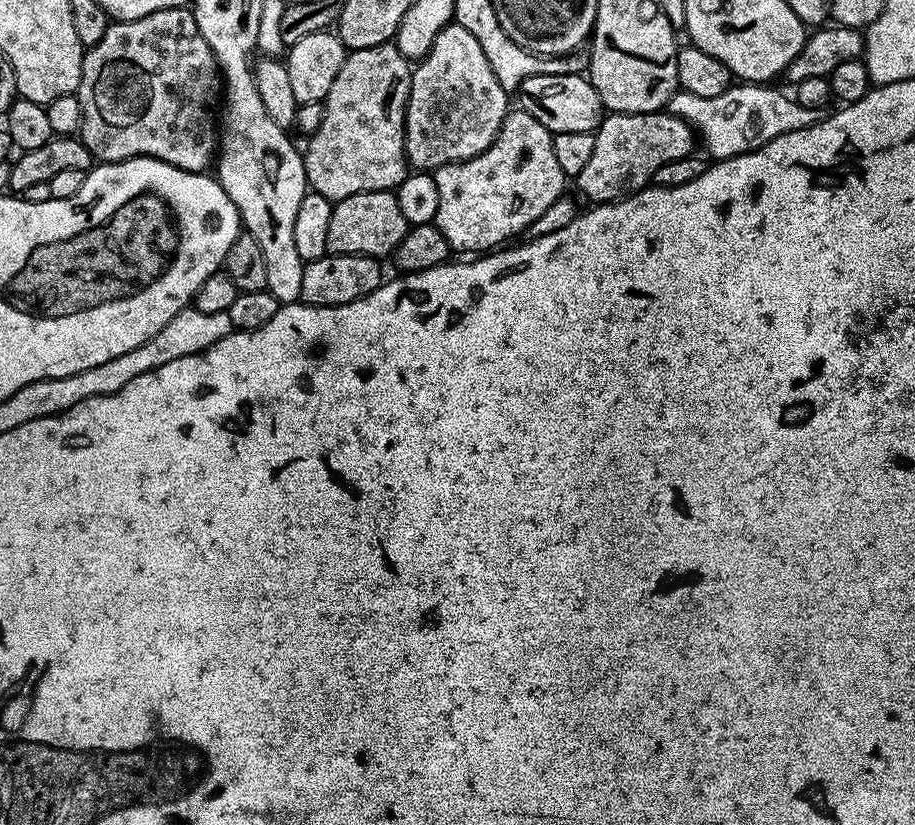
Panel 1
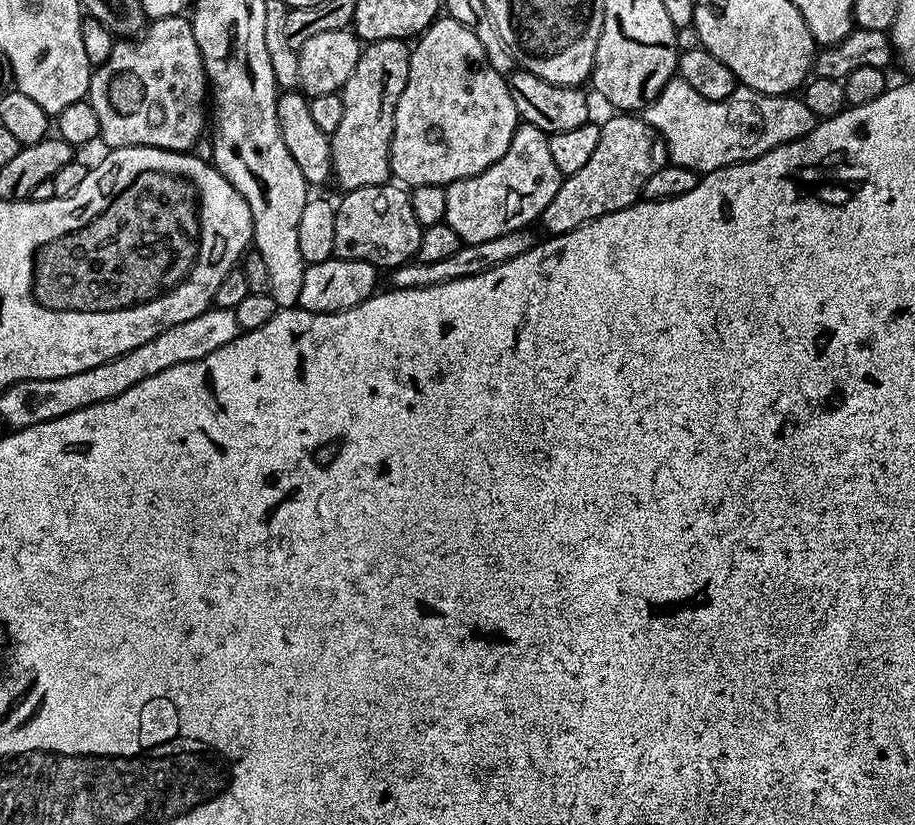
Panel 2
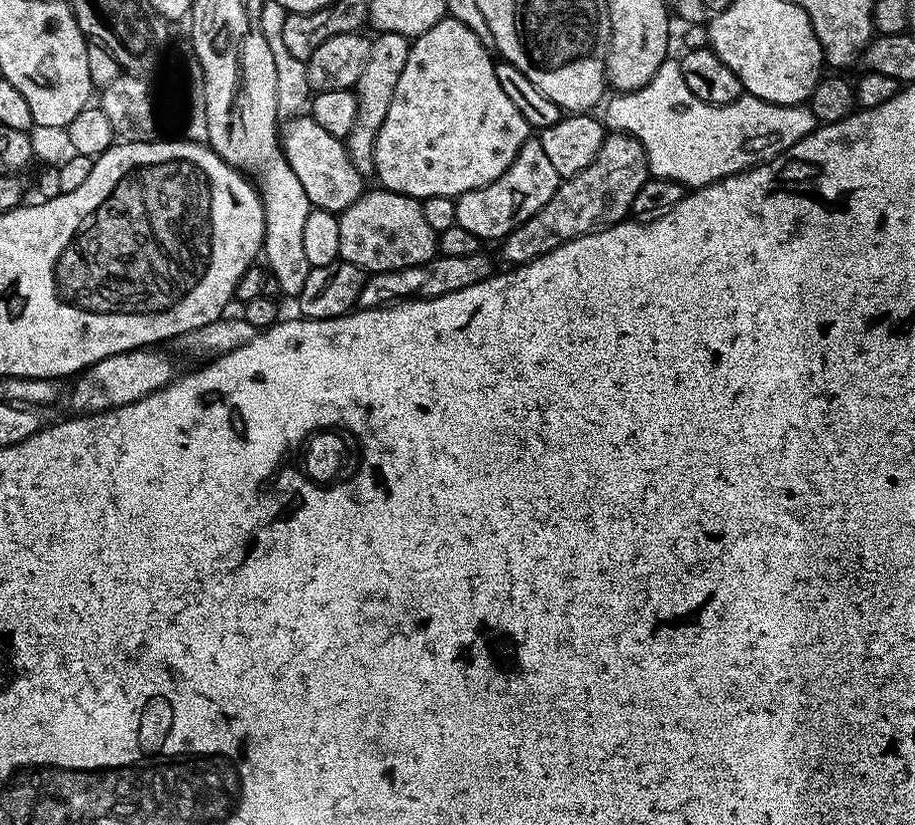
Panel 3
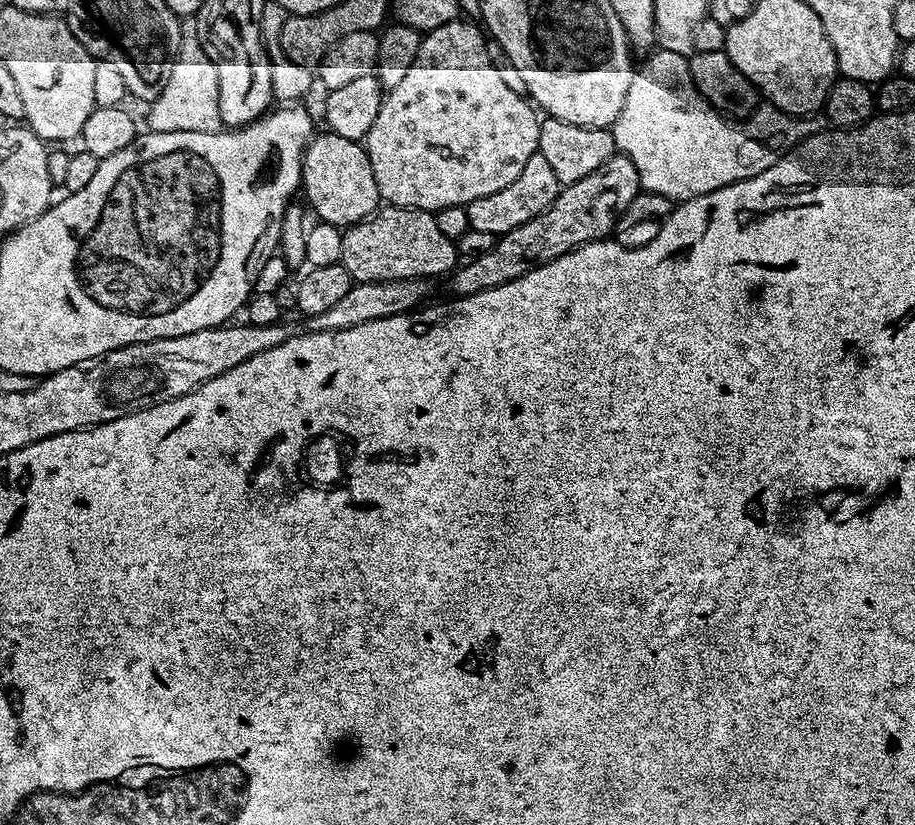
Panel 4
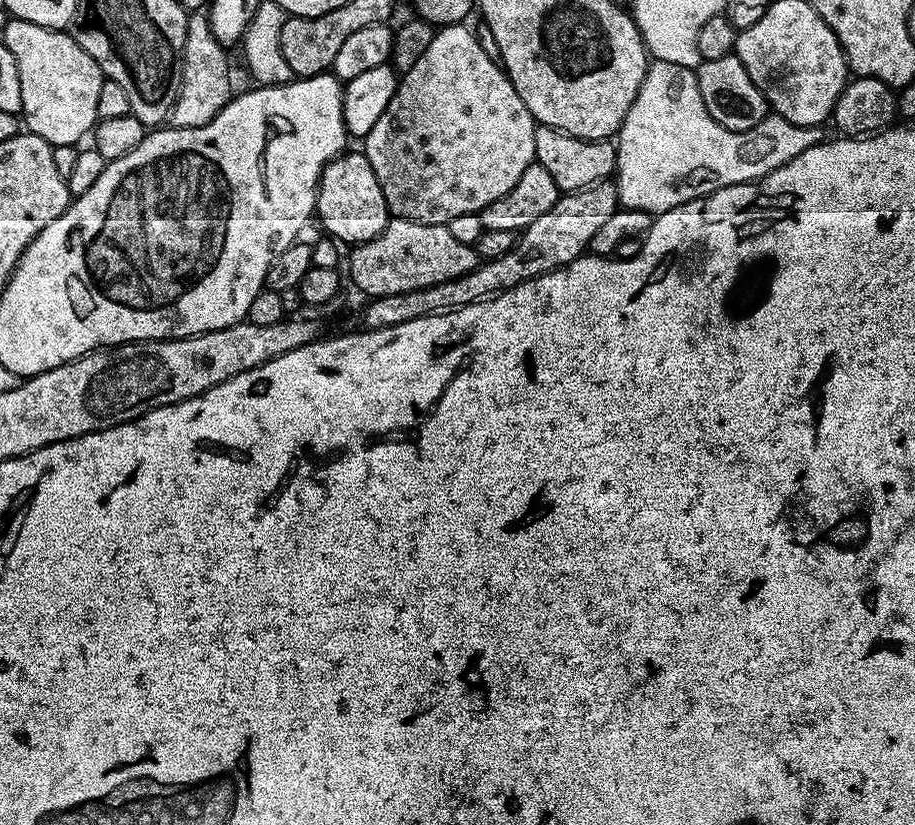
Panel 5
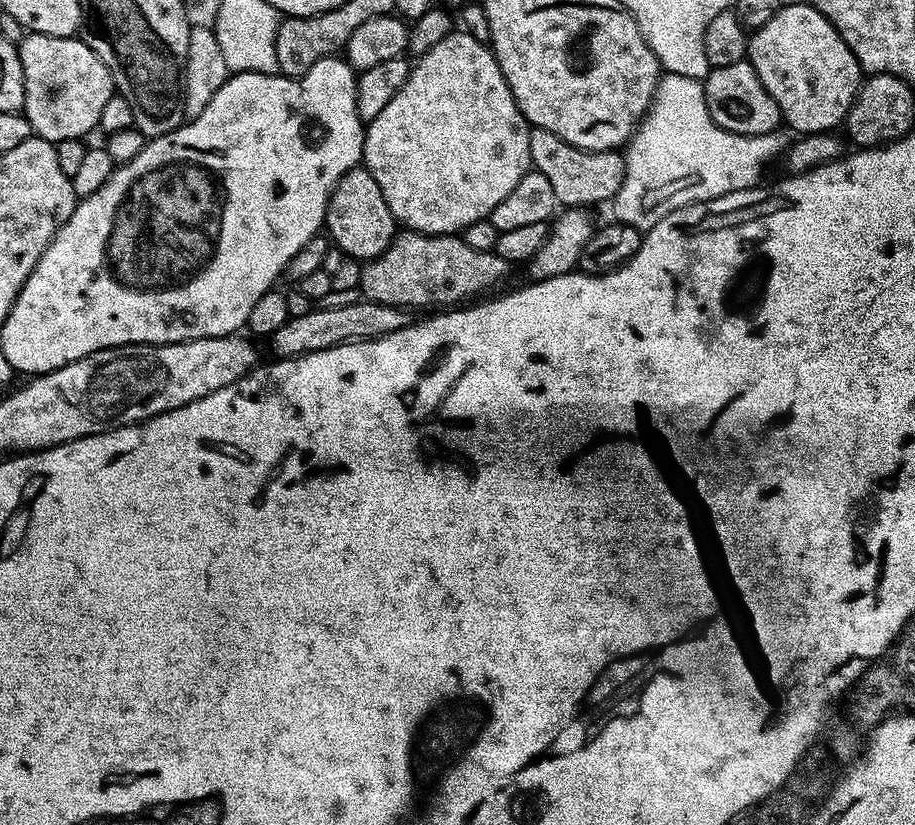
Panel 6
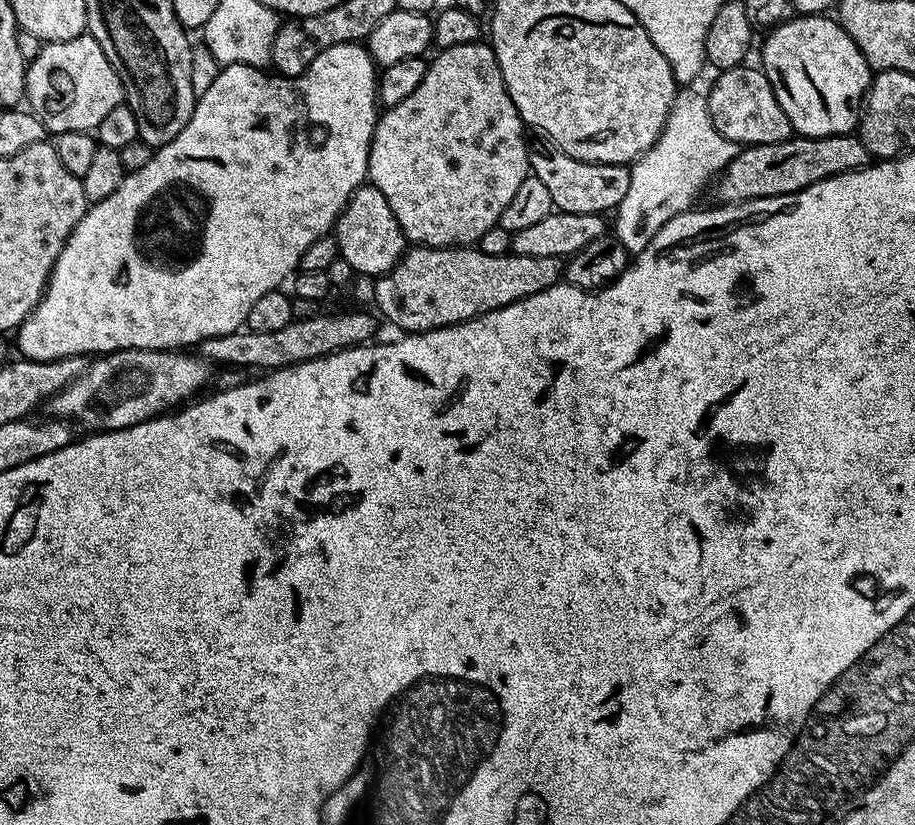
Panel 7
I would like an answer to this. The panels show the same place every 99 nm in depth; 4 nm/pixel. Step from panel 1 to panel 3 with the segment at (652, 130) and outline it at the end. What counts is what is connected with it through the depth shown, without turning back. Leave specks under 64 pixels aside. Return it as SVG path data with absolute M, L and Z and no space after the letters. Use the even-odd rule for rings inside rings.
M609 131L602 142L602 150L598 150L598 158L594 158L594 162L590 162L590 166L586 166L586 170L582 170L577 176L561 179L554 198L550 198L550 202L542 206L539 214L522 222L504 237L502 247L504 247L505 258L509 260L507 263L512 266L528 264L534 258L544 256L550 250L554 250L559 244L566 243L567 240L584 236L605 222L616 222L627 217L634 202L634 194L638 194L638 190L649 178L648 154L641 140L630 135L629 132Z

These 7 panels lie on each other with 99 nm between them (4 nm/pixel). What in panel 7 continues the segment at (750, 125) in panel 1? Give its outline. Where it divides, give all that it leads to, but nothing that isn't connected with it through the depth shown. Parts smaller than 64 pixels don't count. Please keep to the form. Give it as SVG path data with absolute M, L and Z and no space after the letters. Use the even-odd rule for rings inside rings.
M684 90L677 95L658 142L631 165L630 190L626 190L626 198L622 198L618 209L621 216L617 218L616 224L614 220L614 235L619 238L624 249L630 254L638 254L646 250L649 240L654 238L654 234L664 224L667 217L689 211L695 205L692 203L695 202L696 195L707 184L709 187L719 176L720 171L736 157L738 145L732 140L727 140L722 134L718 134L708 113L705 97L701 93L699 96L698 93L692 91L696 90Z

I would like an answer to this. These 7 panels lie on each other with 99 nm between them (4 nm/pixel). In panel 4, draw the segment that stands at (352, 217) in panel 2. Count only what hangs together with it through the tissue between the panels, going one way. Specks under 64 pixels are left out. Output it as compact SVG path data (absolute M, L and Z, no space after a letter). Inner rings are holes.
M381 206L362 222L343 229L340 265L348 271L353 282L386 282L387 280L422 280L433 278L442 272L451 273L458 264L458 248L442 230L438 230L435 215L417 208L393 208Z

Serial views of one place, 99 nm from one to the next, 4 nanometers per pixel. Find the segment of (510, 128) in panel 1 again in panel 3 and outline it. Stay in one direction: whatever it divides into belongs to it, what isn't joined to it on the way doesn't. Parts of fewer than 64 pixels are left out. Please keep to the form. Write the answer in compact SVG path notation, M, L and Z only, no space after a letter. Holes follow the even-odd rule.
M529 138L518 150L512 165L496 180L491 180L485 188L475 188L455 197L456 224L462 226L462 230L470 230L481 242L503 241L519 224L537 216L542 206L554 198L561 179L539 139Z

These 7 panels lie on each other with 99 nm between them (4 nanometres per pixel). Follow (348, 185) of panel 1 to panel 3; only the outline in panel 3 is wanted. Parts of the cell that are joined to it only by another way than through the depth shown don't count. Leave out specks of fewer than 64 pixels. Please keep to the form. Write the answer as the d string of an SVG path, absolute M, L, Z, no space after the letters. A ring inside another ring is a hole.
M381 32L370 43L370 58L366 58L366 66L362 70L362 78L358 78L354 89L358 98L358 118L346 137L348 153L354 166L362 174L373 171L376 159L376 139L382 122L386 122L386 110L390 110L390 102L394 98L394 86L398 86L398 78L402 78L402 69L406 67L406 58L410 47L409 37L402 34Z

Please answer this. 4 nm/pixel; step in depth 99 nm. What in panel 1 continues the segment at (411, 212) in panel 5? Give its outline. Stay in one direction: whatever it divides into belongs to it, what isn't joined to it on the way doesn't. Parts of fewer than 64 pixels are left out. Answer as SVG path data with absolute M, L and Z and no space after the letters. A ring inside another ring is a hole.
M455 22L447 24L438 34L438 38L434 38L434 46L430 46L430 50L412 69L412 85L404 115L404 152L408 156L409 165L416 170L435 170L447 164L453 164L459 160L469 160L482 154L496 141L498 130L505 118L508 117L510 111L508 100L510 100L510 93L500 85L498 78L494 78L494 70L490 70L490 62L486 62L486 54L482 51L482 46L478 46L474 34L470 34L470 30L462 30L462 26Z

